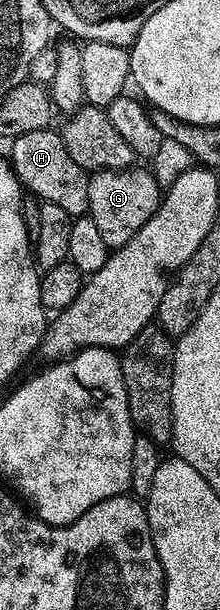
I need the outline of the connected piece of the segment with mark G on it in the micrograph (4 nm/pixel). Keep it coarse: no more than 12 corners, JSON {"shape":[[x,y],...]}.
{"shape":[[152,170],[89,175],[87,215],[111,249],[161,203]]}

